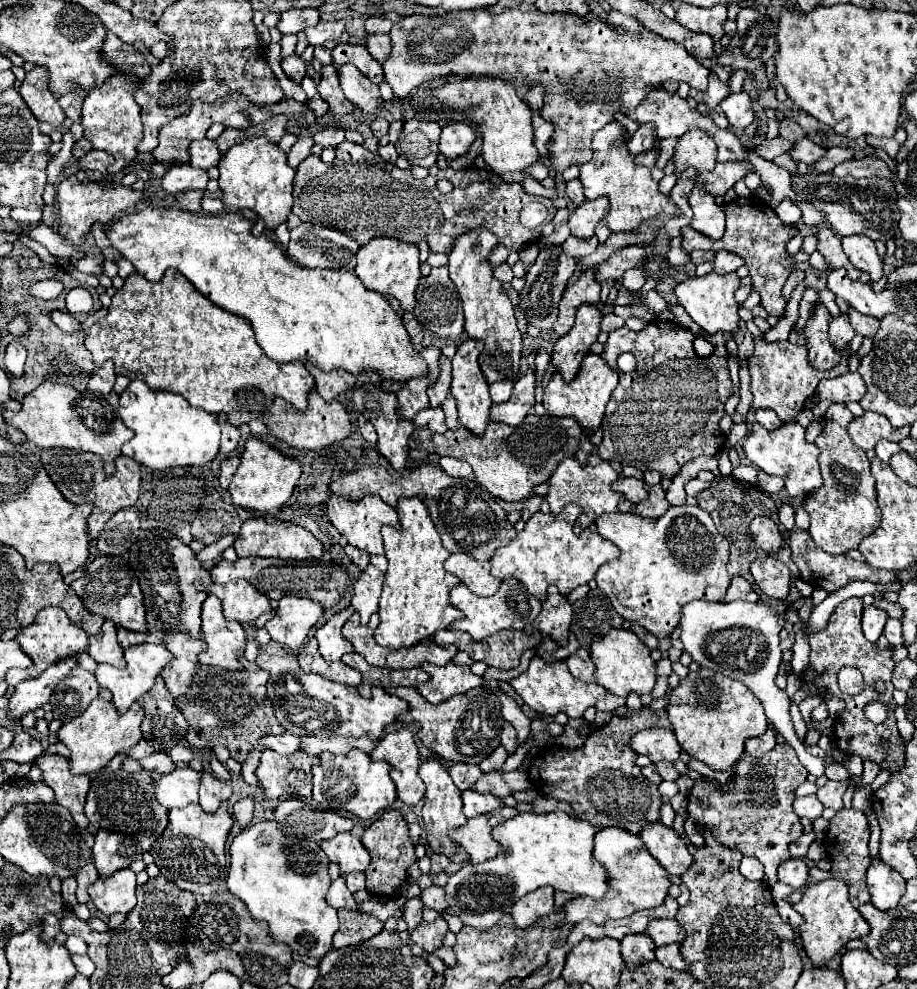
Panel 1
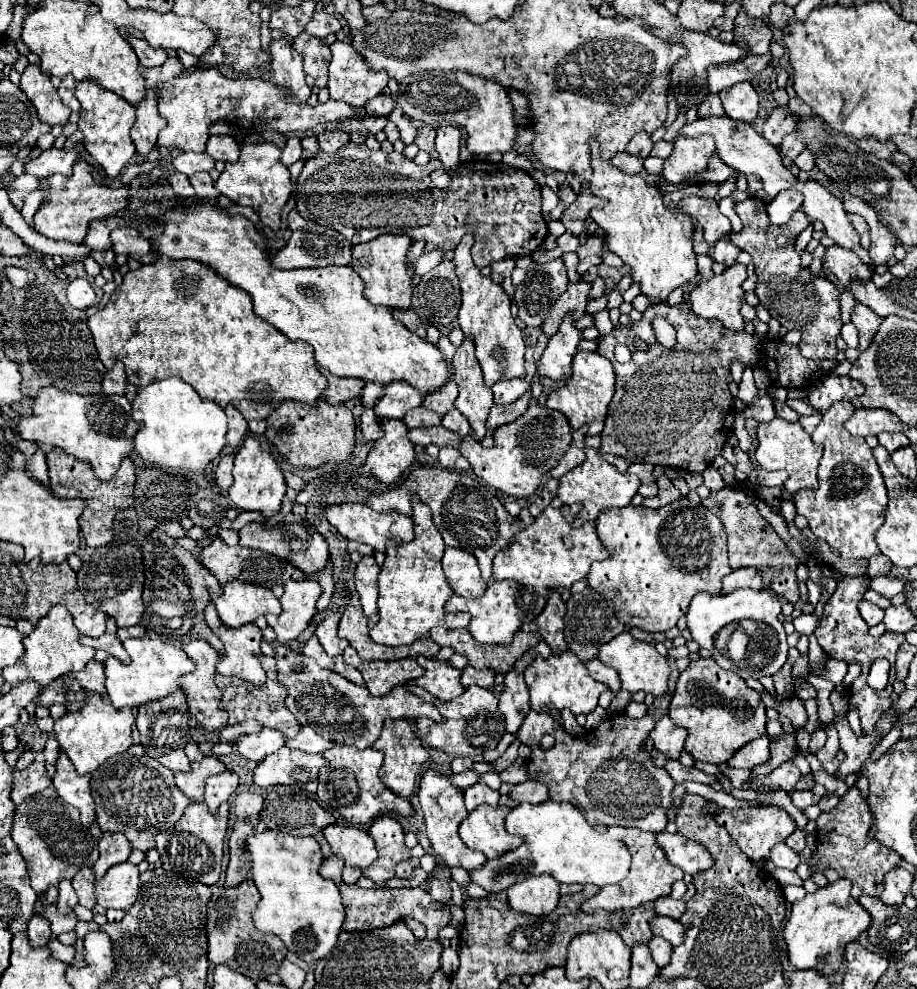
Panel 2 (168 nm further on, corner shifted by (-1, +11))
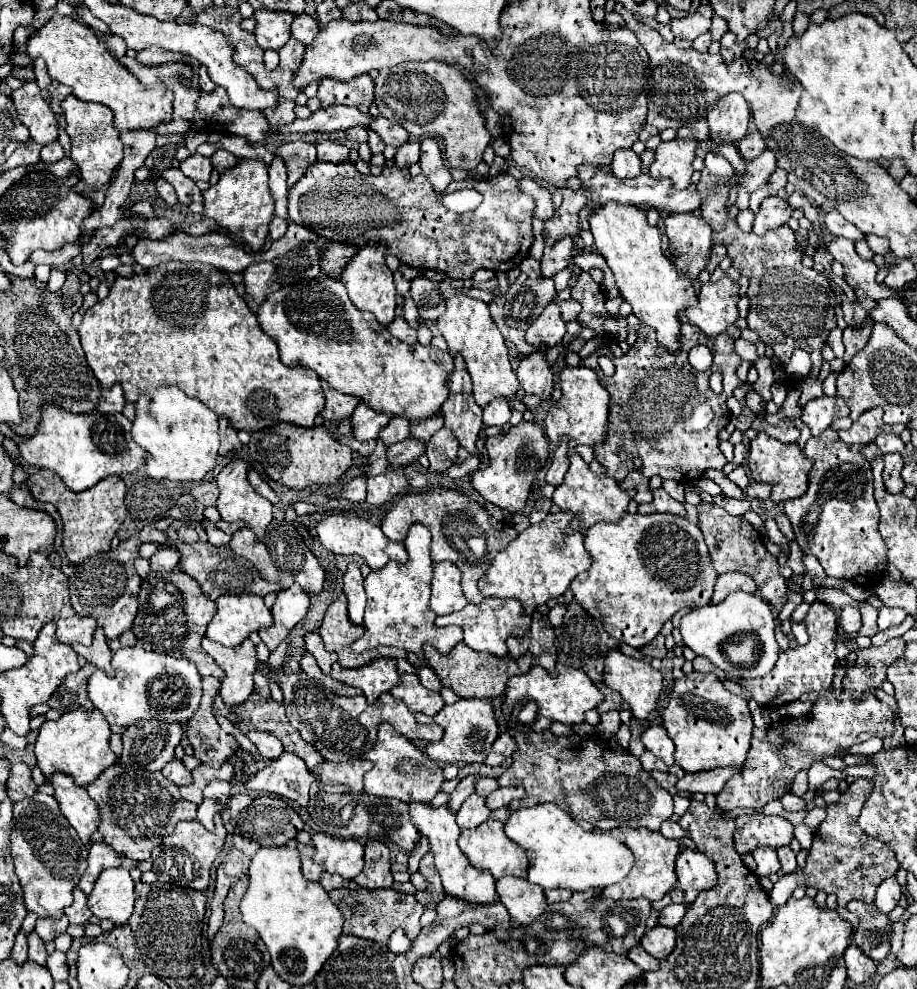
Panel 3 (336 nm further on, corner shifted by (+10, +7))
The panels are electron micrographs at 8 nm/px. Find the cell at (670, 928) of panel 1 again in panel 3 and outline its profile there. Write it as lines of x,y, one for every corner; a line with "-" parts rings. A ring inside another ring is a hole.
655,925
653,929
645,931
641,945
649,955
653,955
657,959
665,959
675,947
675,929

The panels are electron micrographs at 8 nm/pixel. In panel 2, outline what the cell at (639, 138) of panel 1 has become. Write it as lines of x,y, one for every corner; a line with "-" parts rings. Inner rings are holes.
638,133
638,135
634,135
632,141
628,143
626,151
628,151
630,155
638,155
638,157
646,159
646,157
650,155
650,151
652,151
652,139
650,139
650,135
648,135
648,133

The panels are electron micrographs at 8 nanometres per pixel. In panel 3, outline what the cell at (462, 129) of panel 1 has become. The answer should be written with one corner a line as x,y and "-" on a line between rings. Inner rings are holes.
425,137
421,141
421,159
419,159
419,165
421,165
423,173
427,175
427,179
431,181
431,185
439,193
447,189
447,185
451,183
451,173
449,173
449,167
445,165
441,149
439,149
439,139

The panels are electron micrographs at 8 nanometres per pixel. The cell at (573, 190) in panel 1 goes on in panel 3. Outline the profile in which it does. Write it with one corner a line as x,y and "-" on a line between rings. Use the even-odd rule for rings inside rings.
523,177
521,179
521,189
535,199
535,203
537,203
535,217
539,217
539,219
545,221
545,219
549,219
549,215
553,215
555,207
553,207
553,201
551,201
551,193
545,187
541,187
539,183
535,183
529,177

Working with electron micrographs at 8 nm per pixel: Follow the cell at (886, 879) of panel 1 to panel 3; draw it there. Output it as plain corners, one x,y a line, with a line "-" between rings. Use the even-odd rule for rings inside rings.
889,877
885,879
879,887
877,887
877,897
875,897
875,907
881,911
881,913
889,913
897,907
899,903
899,897
901,897
901,887
897,883
895,877

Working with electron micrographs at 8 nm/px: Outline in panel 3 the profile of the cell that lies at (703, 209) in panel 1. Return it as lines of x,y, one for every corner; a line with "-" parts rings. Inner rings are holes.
673,213
663,217
663,227
671,247
679,253
677,265
689,275
689,279
695,279
711,257
713,239
709,223
693,213

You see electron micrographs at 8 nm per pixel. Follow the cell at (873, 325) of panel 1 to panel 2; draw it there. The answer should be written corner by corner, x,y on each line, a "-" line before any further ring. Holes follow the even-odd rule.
858,303
858,305
854,307
854,311
852,311
852,323
854,323
856,329
858,329
858,339
860,339
858,349
864,351
864,349
868,349
868,345
872,343
878,327
880,327
880,323
882,323
882,317
878,317
878,315
876,315
872,309
868,309
866,305

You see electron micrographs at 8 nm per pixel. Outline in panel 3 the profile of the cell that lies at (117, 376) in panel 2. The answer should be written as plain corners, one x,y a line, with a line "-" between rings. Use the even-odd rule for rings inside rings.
113,385
113,387
101,391
101,399
99,399
97,409
101,413
115,413
115,411
121,411
123,405
125,405
123,389
119,385

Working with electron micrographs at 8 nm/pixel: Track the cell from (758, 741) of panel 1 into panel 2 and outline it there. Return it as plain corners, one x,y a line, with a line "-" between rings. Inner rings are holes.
762,735
760,739
754,739
748,745
744,745
740,751
736,751
736,755
728,761
728,765
736,769
752,769
760,763
766,763
770,759
768,745
770,745
768,735

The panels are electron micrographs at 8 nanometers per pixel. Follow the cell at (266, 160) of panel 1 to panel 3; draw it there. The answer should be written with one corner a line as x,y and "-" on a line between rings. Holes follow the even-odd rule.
239,159
235,167
221,173
217,185
211,185
207,191
203,191
203,205
205,217
213,217
217,225
241,235
253,247
253,251
259,251
269,235
267,225
273,217
275,207
273,195
269,191
267,165
259,159

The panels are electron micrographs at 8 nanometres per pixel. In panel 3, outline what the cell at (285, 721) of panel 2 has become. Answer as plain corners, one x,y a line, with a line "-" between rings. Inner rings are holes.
255,689
255,691
251,693
251,697
249,697
245,703
241,703
241,705
227,705
227,703
223,703
223,699
217,695
217,697
215,697
215,703
213,703
213,715
215,715
215,717
219,717
219,715
227,717
227,719
229,719
231,723
235,723
243,733
249,733
249,731
257,729
257,731
267,731
267,733
275,735
275,737
283,743
285,751
291,751
291,753
299,755
299,757
307,763
309,771
313,771
313,769
317,767
317,763
323,761
323,757
321,757
317,751
313,751
313,747
309,747
309,743
305,743
305,741
301,739
301,735
289,725
289,721
287,721
287,717
285,717
285,705
283,705
283,703
277,703
273,697
267,697
267,699
265,699
257,689

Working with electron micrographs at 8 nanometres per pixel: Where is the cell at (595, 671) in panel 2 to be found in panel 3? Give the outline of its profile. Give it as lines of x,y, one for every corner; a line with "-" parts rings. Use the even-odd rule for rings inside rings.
597,683
597,687
599,687
599,689
603,691
603,695
605,695
605,699
597,705
599,713
611,711
611,709
615,709
615,707
619,707
619,705
621,705
621,695
617,695
617,691
609,689
605,683

